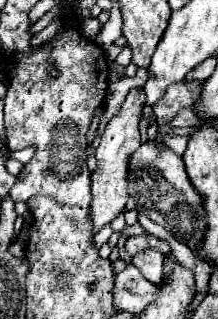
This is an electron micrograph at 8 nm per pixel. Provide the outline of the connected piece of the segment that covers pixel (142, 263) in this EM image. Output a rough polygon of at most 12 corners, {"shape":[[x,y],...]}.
{"shape":[[144,249],[132,265],[154,285],[162,281],[164,255]]}

